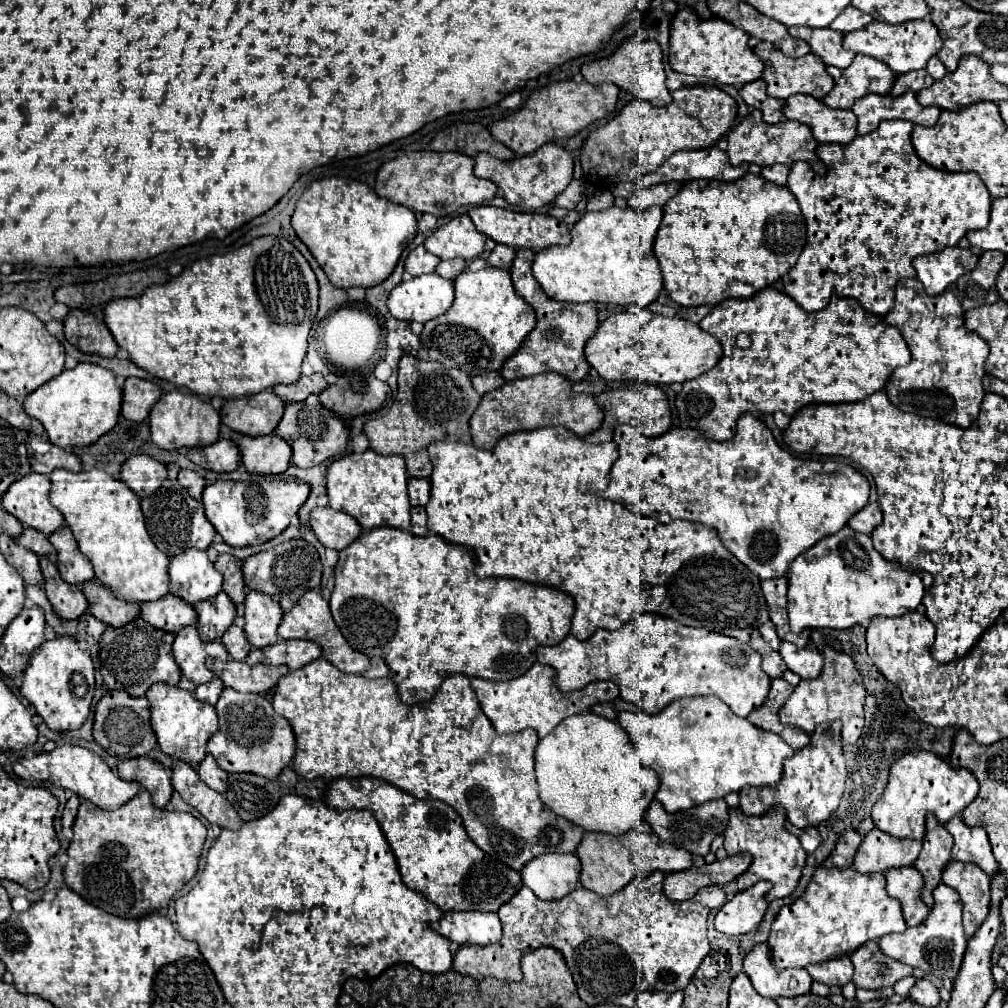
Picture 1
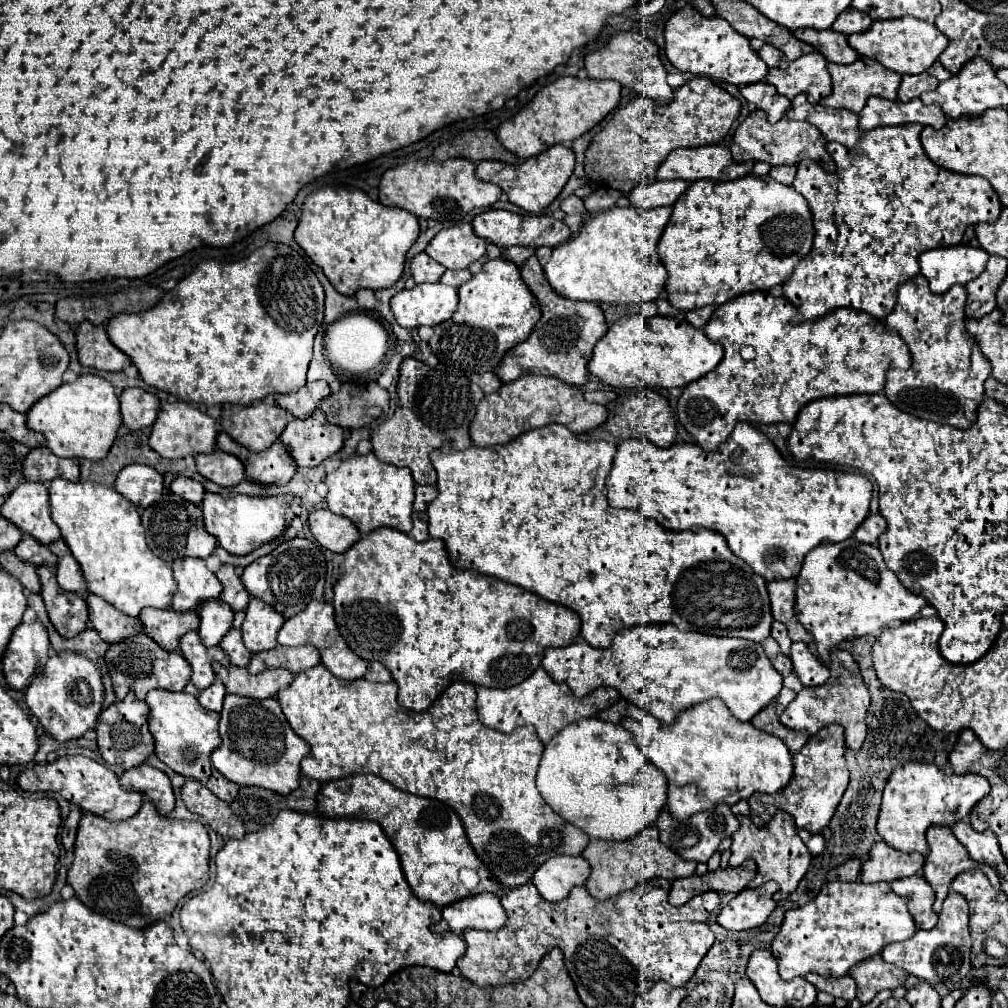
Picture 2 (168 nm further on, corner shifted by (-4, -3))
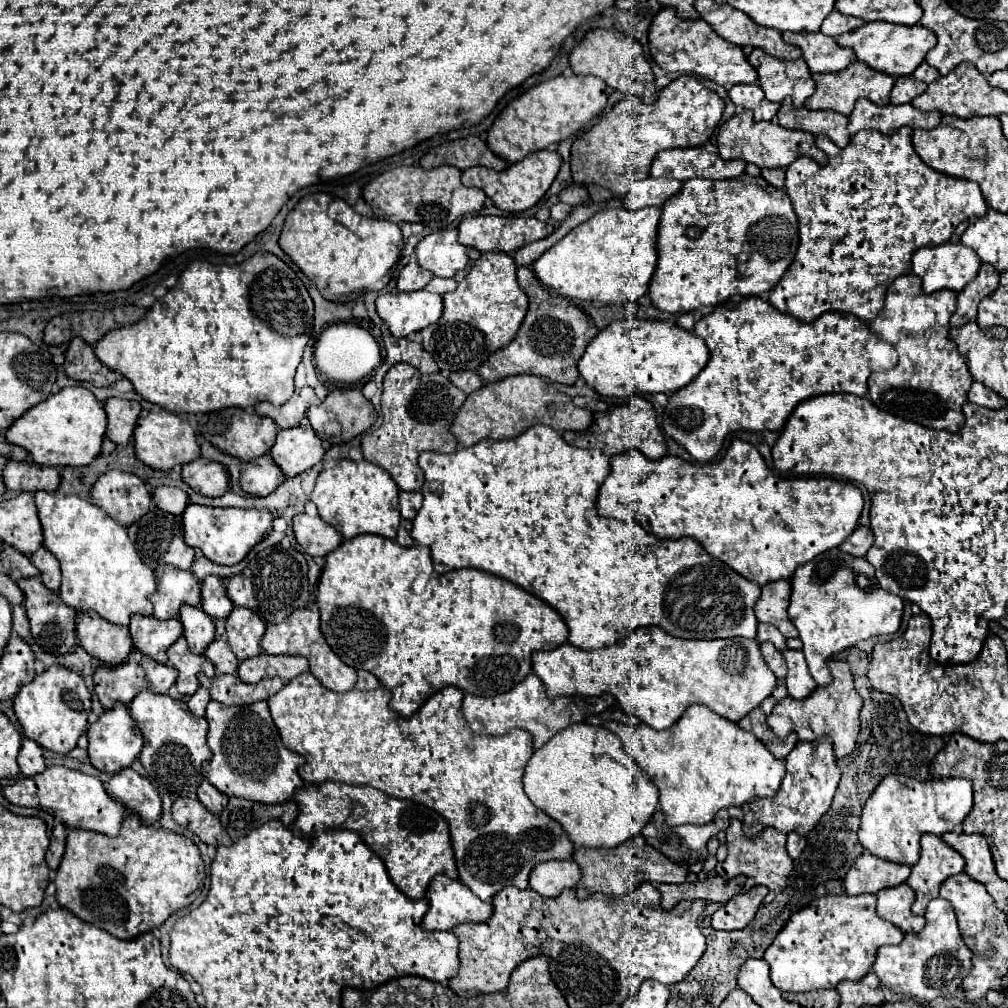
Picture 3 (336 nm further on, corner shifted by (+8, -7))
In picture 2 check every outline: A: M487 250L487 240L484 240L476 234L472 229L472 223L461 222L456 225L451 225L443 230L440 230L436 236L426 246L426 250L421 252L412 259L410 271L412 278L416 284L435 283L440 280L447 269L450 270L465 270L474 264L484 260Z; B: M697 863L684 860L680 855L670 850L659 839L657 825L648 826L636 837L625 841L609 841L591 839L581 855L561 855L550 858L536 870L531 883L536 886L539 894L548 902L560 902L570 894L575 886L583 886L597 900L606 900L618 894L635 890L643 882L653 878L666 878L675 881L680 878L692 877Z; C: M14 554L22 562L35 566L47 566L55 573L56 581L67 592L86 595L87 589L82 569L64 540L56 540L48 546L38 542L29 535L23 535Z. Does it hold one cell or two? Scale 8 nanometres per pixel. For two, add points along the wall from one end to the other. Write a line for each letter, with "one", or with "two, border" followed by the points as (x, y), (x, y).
A: two, border (423, 252), (438, 261), (446, 269)
B: two, border (582, 855), (590, 868), (585, 884)
C: two, border (48, 546), (56, 558), (54, 571)

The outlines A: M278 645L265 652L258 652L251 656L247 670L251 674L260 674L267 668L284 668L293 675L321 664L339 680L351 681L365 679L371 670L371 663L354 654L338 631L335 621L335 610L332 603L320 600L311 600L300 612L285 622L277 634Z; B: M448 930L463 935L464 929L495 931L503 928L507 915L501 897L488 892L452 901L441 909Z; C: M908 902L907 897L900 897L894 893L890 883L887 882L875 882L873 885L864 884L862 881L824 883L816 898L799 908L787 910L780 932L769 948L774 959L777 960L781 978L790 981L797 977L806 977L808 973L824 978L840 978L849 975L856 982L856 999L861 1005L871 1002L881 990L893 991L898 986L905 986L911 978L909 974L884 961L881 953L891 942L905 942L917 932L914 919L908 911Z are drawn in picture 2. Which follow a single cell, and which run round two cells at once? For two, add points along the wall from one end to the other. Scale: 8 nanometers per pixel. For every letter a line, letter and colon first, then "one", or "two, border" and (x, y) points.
A: two, border (278, 645), (313, 645), (317, 649), (321, 662)
B: one
C: two, border (880, 954), (878, 953), (856, 964), (849, 971), (849, 974)

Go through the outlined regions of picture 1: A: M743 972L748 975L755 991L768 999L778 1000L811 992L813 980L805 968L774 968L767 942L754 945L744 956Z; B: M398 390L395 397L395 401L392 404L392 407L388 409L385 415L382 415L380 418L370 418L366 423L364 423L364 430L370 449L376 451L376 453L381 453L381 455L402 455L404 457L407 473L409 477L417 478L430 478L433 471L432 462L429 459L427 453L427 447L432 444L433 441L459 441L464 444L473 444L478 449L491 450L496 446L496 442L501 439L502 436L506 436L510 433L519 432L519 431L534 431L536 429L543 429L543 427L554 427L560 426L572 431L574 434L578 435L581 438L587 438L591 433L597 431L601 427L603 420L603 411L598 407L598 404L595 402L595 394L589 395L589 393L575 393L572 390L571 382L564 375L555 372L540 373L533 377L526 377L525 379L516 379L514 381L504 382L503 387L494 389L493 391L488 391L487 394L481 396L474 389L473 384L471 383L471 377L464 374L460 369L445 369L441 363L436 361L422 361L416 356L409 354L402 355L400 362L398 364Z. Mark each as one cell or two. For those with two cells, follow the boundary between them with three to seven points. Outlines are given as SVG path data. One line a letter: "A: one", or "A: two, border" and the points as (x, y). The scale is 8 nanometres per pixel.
A: one
B: two, border (481, 396), (480, 402), (468, 422), (471, 443)

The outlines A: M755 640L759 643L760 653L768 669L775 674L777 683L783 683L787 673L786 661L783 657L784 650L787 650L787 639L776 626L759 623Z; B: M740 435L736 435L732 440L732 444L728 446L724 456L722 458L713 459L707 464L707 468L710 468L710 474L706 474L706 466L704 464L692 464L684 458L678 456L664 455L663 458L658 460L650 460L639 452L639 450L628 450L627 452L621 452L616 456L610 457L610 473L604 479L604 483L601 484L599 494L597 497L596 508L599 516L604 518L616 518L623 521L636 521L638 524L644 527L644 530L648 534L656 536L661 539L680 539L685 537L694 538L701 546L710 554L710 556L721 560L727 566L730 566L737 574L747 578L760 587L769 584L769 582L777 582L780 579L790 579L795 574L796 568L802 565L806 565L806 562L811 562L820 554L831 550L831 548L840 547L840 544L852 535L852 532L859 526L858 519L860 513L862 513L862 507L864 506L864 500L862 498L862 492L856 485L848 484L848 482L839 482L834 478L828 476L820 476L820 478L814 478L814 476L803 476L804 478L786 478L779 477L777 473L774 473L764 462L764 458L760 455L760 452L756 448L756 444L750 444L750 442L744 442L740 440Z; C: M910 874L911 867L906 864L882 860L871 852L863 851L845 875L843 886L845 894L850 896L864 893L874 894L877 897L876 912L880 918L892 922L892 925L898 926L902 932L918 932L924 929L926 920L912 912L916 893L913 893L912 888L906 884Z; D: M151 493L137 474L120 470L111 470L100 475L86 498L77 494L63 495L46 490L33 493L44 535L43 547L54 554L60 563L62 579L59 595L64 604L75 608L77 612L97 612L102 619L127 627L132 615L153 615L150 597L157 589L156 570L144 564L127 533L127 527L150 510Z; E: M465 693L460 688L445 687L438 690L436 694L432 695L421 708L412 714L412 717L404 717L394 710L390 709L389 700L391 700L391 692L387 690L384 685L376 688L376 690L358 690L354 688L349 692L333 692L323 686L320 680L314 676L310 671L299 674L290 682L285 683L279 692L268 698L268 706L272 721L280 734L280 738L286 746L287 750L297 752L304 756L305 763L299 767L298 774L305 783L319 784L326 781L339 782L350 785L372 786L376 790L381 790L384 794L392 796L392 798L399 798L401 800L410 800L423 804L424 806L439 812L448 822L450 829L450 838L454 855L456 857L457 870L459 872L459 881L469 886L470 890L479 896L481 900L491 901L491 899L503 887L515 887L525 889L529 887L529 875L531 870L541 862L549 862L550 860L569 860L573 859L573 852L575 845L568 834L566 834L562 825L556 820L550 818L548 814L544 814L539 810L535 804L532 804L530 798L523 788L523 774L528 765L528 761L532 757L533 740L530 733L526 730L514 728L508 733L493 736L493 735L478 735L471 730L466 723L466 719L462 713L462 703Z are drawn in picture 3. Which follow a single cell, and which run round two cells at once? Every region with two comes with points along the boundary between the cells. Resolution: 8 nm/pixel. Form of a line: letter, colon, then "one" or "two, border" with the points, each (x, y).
A: two, border (759, 643), (764, 640), (769, 641), (782, 653)
B: one
C: two, border (905, 883), (882, 888), (874, 894)
D: two, border (89, 496), (97, 506), (126, 527)
E: one

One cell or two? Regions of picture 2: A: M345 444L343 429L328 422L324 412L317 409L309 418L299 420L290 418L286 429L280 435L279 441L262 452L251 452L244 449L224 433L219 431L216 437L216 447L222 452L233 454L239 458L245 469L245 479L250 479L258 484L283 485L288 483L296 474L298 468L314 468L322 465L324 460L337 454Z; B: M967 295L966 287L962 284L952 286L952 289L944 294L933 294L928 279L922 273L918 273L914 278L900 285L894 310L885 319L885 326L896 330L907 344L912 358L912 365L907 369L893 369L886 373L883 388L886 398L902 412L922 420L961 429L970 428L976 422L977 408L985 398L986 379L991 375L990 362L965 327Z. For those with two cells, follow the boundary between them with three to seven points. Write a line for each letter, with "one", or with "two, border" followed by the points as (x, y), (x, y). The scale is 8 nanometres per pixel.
A: two, border (279, 441), (288, 454), (299, 467)
B: one

